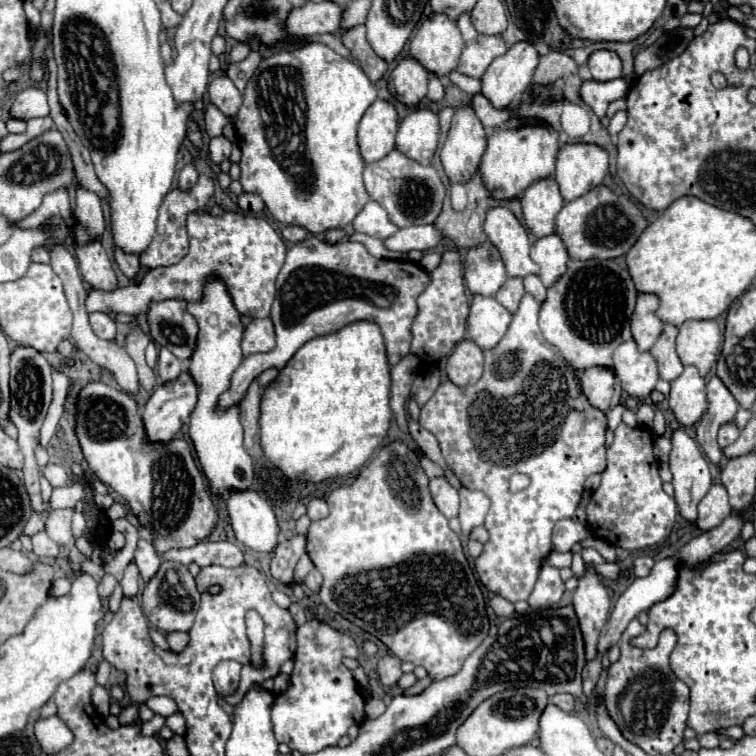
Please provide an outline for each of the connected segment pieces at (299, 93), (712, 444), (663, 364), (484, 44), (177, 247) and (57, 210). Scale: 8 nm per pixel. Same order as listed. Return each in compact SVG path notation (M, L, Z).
M324 44L284 48L262 58L244 90L244 104L238 112L240 120L236 116L234 122L242 150L240 184L244 192L258 194L278 222L302 226L314 236L348 226L370 200L362 182L364 158L356 142L356 128L374 100L376 88L362 68Z
M716 376L710 378L710 382L706 384L706 392L708 392L708 410L698 422L696 438L704 448L704 452L708 454L708 458L714 464L718 464L722 458L722 450L716 444L716 434L724 424L734 420L740 406L736 404L734 396L724 388L724 384L716 380Z
M664 324L664 330L660 334L660 338L656 340L656 344L652 346L652 356L658 362L658 372L662 380L674 380L676 376L680 376L682 372L682 362L676 354L676 336L678 336L678 328L672 324Z
M460 16L458 28L464 36L464 50L462 50L462 56L460 56L458 72L462 72L464 76L480 78L484 74L484 70L490 66L490 62L498 54L504 54L508 46L502 40L502 36L478 34L474 30L474 26L470 24L470 16Z
M200 176L200 180L190 188L190 190L180 190L180 188L172 188L162 204L160 204L160 214L158 214L158 228L156 234L150 242L150 246L140 252L140 268L158 268L158 266L172 266L176 262L180 262L186 254L188 254L188 234L186 234L186 216L190 212L202 210L202 206L206 206L206 202L210 200L210 196L214 194L214 182L208 176Z
M58 190L54 194L48 194L42 202L42 206L32 212L32 216L26 216L24 220L20 220L18 224L22 228L34 228L38 226L40 222L44 222L44 218L50 218L50 216L60 216L66 220L68 226L72 226L72 214L70 214L70 202L68 202L68 190Z

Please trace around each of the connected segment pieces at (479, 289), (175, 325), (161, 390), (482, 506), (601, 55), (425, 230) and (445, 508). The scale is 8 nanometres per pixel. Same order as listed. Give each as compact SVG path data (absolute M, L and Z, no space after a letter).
M484 242L468 250L464 260L464 280L472 294L494 296L506 278L504 262L494 244Z
M164 300L158 304L150 304L148 324L154 342L166 346L180 360L192 358L198 340L198 324L188 314L186 302Z
M188 370L176 380L160 384L146 402L144 426L150 440L172 440L188 422L198 402L198 386Z
M460 488L460 524L462 524L462 534L468 536L468 532L474 526L482 526L484 518L488 514L490 500L484 492L480 490L470 490L470 488Z
M596 50L588 58L588 68L592 72L592 78L598 82L614 80L622 76L622 62L616 52L610 50Z
M424 224L424 226L400 228L400 232L396 232L396 236L390 236L384 244L386 244L386 248L398 250L398 252L410 252L410 250L428 252L428 250L440 246L442 240L444 240L444 236L434 224Z
M432 478L430 480L430 492L434 498L436 508L446 516L454 518L458 514L458 492L448 484L446 478Z

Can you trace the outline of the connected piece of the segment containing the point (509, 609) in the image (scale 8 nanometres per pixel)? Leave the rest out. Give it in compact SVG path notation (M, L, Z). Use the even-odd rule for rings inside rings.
M494 596L494 598L490 600L490 606L492 606L492 610L494 610L498 616L512 616L512 614L514 614L514 604L508 602L508 600L504 600L504 598L500 598L500 596Z

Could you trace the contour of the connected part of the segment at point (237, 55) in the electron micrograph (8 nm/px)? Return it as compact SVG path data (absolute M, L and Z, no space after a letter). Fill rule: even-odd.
M238 42L232 50L230 50L230 56L228 56L228 60L230 62L242 62L246 56L250 54L250 48L248 48L248 44L244 44L244 42Z

